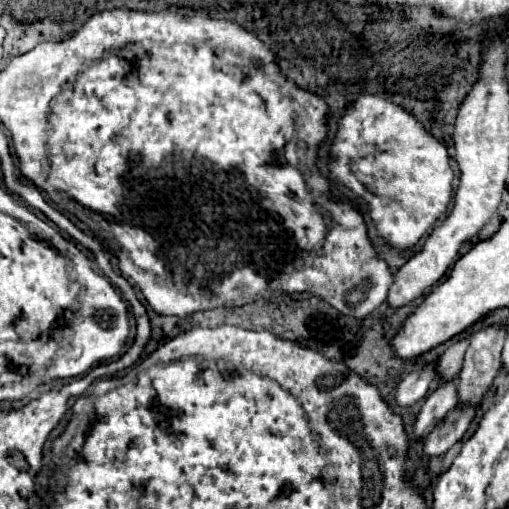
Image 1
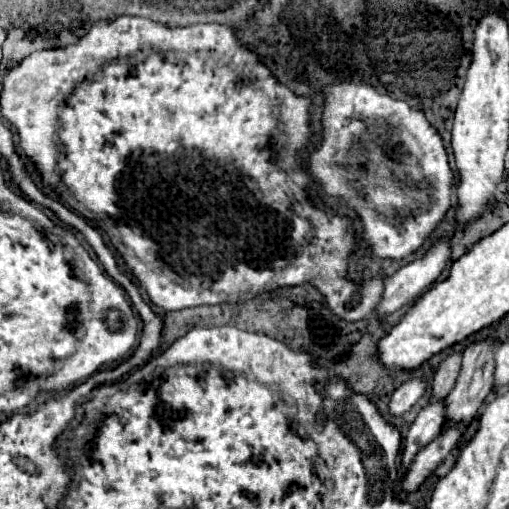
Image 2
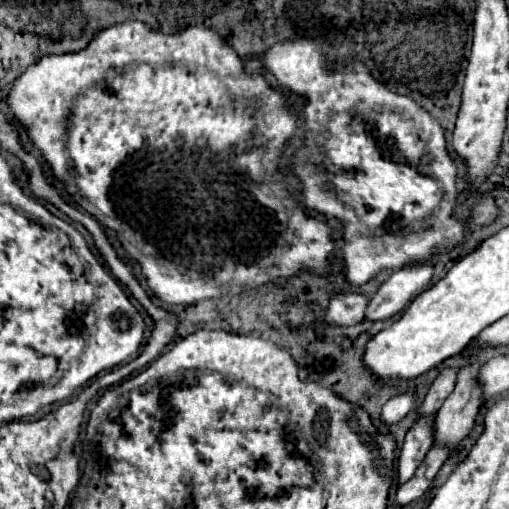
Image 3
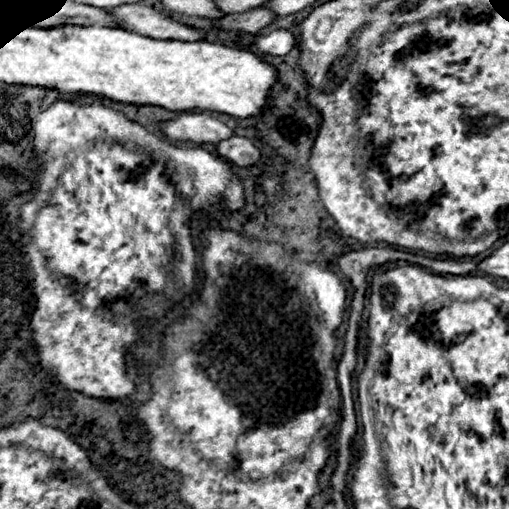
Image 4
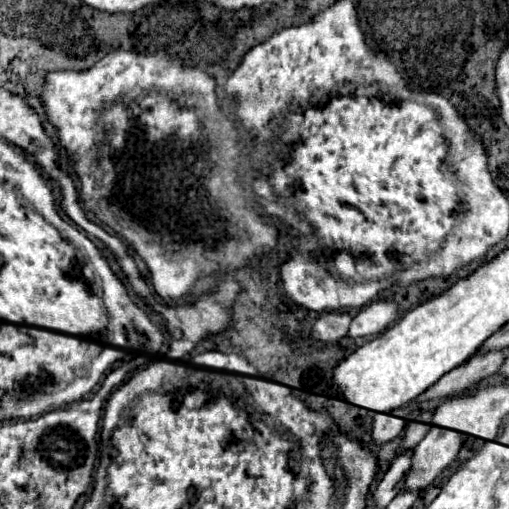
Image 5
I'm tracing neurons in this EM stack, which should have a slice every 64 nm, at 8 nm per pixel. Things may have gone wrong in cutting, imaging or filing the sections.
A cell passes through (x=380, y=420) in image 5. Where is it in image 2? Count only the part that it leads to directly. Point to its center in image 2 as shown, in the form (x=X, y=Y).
(x=407, y=395)

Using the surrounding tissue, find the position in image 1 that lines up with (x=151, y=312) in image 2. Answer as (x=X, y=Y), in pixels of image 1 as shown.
(x=151, y=312)

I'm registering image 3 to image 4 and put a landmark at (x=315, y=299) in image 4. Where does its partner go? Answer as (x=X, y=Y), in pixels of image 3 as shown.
(x=180, y=266)

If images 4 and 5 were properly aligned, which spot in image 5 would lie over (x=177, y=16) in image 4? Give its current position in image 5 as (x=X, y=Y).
(x=476, y=376)

